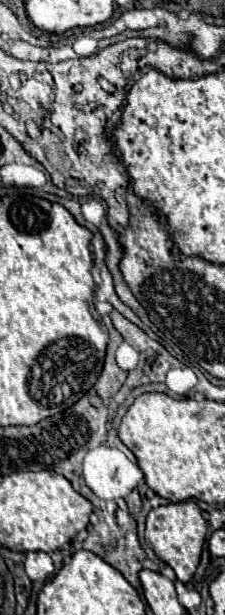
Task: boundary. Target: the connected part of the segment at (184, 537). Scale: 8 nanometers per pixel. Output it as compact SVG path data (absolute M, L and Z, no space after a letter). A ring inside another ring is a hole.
M181 501L181 503L169 503L161 505L157 509L151 509L147 515L145 525L145 537L151 543L155 555L163 559L177 575L181 583L187 583L201 559L205 537L207 537L207 521L201 515L201 509L195 501Z

